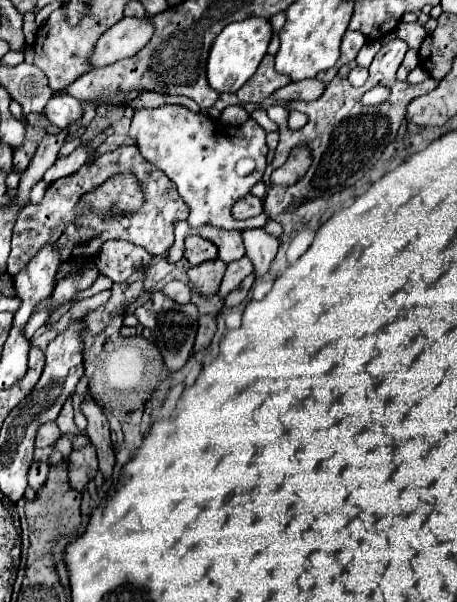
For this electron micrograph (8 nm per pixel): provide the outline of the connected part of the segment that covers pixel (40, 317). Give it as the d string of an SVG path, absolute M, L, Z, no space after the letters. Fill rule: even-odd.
M39 310L39 312L33 312L33 316L29 318L29 322L25 324L25 330L23 330L23 336L27 338L27 340L31 340L31 336L35 334L35 330L37 328L41 328L45 322L49 320L49 314L45 312L45 310Z

